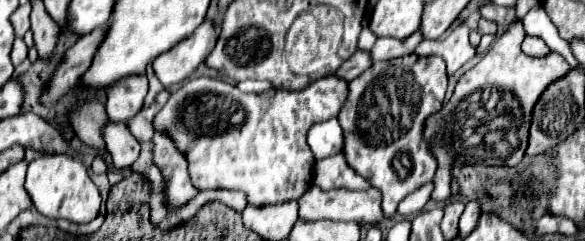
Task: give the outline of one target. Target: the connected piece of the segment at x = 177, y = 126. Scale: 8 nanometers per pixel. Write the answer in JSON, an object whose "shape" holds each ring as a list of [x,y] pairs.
{"shape":[[[334,74],[320,78],[312,82],[312,86],[298,92],[272,88],[262,94],[246,94],[228,82],[200,76],[188,80],[182,88],[172,92],[166,106],[160,110],[160,114],[156,114],[156,130],[168,130],[176,146],[186,154],[188,172],[194,188],[240,190],[246,194],[250,206],[272,206],[300,200],[304,192],[312,186],[316,158],[308,148],[306,134],[314,124],[334,118],[346,104],[346,98],[348,82]]]}

